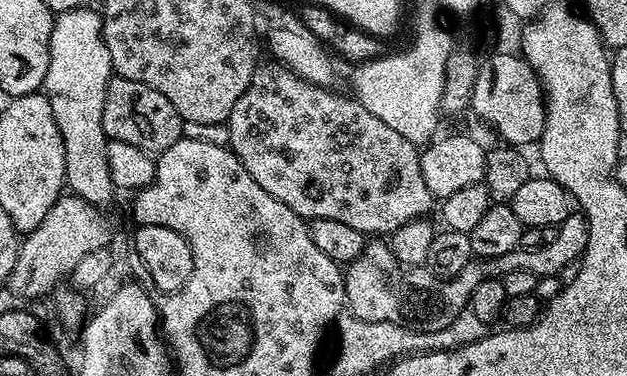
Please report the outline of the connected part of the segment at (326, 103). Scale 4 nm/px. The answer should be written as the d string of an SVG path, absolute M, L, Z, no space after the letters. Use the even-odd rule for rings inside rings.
M275 60L269 62L268 66L259 64L256 67L252 80L249 81L249 88L245 88L241 100L237 100L237 104L233 104L233 112L225 123L231 137L229 148L239 157L241 164L249 172L249 176L253 176L253 180L257 180L257 184L261 184L261 188L265 188L265 192L269 192L269 196L273 196L277 200L281 200L281 204L293 208L293 212L300 214L304 220L313 218L341 220L341 224L349 224L349 228L357 228L357 232L361 232L364 236L390 236L395 230L409 224L410 221L430 215L433 199L429 188L425 188L425 178L421 176L420 151L413 143L405 140L405 136L393 132L393 128L389 128L389 124L377 120L377 116L373 116L373 112L369 112L369 108L362 106L358 98L354 96L346 98L343 94L334 94L334 89L307 82L289 67Z

